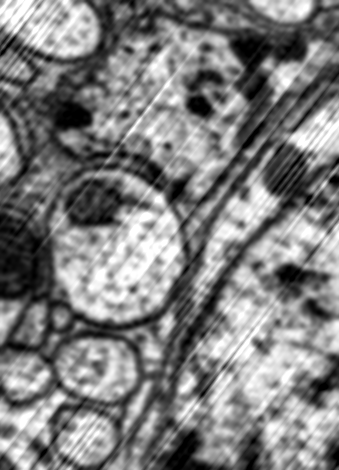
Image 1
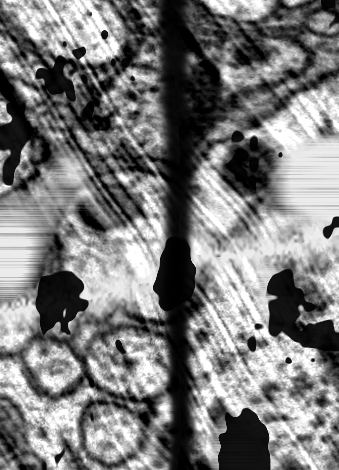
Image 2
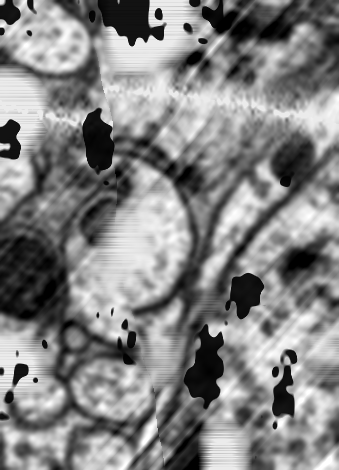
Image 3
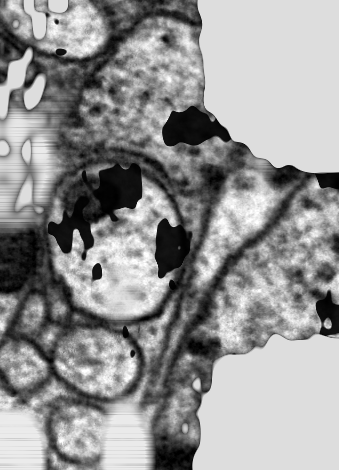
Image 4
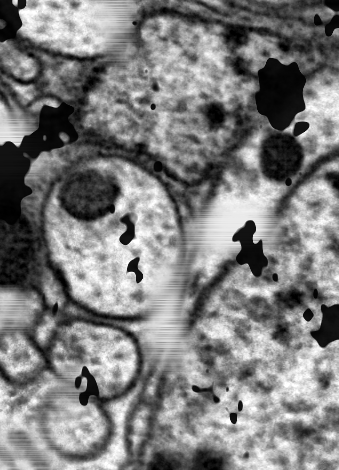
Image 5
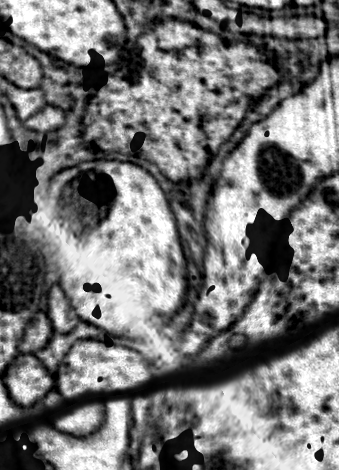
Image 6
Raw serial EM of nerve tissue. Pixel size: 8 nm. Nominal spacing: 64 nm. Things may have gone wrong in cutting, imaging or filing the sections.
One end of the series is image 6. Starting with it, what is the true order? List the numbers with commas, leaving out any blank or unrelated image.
6, 5, 4, 2, 1, 3

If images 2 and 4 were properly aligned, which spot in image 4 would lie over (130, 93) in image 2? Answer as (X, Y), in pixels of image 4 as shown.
(109, 88)

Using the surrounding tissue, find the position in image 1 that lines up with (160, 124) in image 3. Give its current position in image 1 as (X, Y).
(152, 141)

